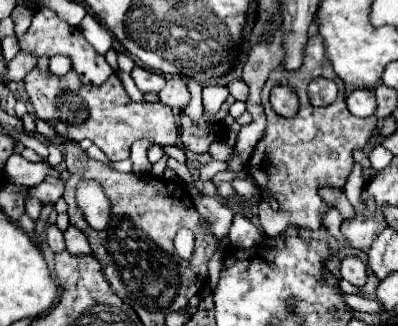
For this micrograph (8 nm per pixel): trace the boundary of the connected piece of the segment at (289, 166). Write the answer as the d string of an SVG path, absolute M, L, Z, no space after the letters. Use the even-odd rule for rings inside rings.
M314 35L308 39L306 47L306 59L298 73L284 73L282 67L276 67L272 75L268 77L264 89L262 89L262 103L268 115L268 125L264 131L264 137L256 145L250 161L248 161L248 173L258 183L258 187L266 193L278 199L282 207L280 211L270 211L268 201L258 205L258 221L266 235L280 237L284 235L284 229L288 225L298 225L302 229L318 231L322 227L322 215L330 209L322 197L318 195L318 187L330 185L330 187L344 187L350 171L352 171L352 151L364 149L368 139L372 137L372 131L376 129L376 117L354 117L346 109L344 103L344 81L334 73L330 61L324 55L324 41L320 35ZM326 77L332 81L338 81L338 99L332 105L326 107L312 107L306 97L306 87L312 79ZM276 85L292 85L294 93L298 95L300 107L298 113L290 119L280 117L270 107L270 91ZM256 171L260 171L264 177L256 177Z

